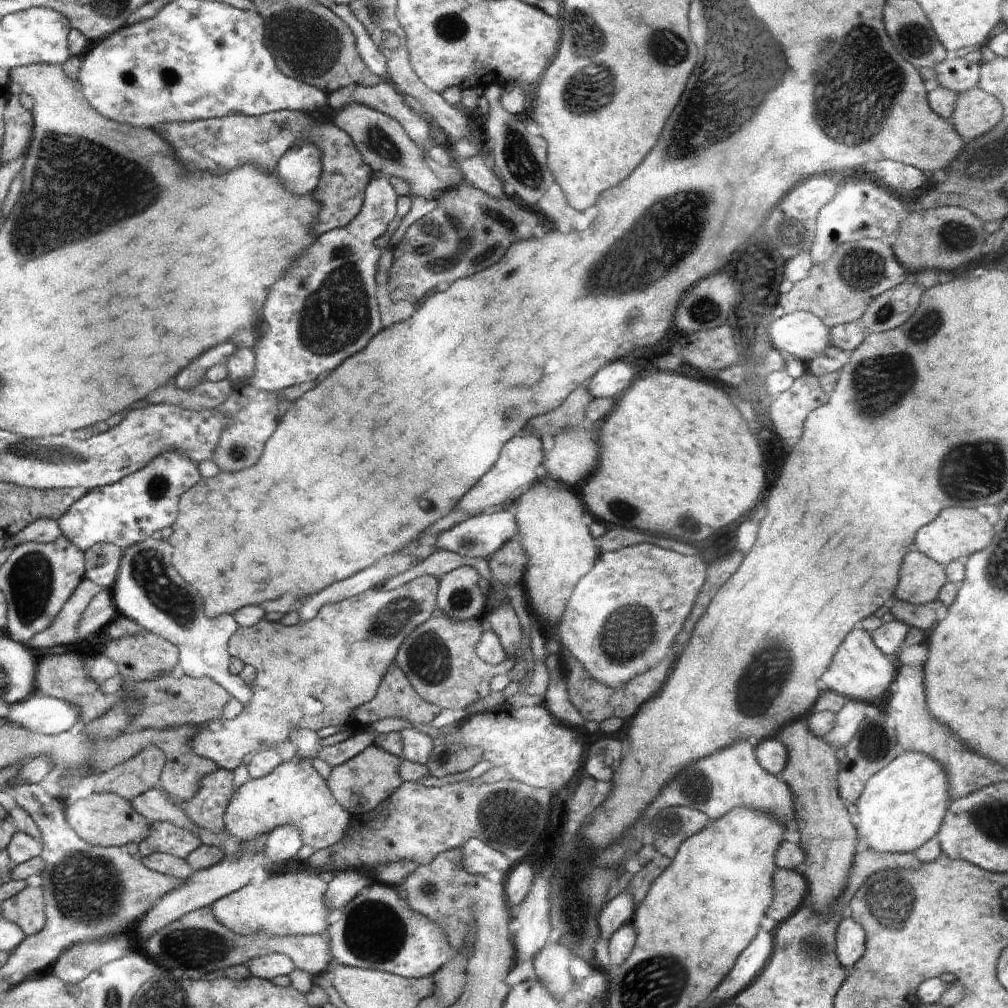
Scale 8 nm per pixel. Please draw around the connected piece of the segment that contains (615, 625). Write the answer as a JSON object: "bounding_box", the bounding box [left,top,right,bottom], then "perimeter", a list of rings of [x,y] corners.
{"bounding_box":[560,544,706,688],"perimeter":[[[638,544],[618,552],[604,552],[592,570],[576,584],[568,600],[560,622],[562,644],[566,644],[574,658],[584,664],[590,678],[610,688],[620,688],[620,684],[630,678],[638,678],[638,674],[656,666],[666,656],[694,606],[704,578],[706,566],[700,556],[676,554],[654,544]]]}

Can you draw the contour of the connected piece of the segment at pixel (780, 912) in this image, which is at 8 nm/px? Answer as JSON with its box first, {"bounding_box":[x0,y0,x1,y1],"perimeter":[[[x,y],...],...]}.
{"bounding_box":[768,868,806,922],"perimeter":[[[778,868],[774,876],[774,902],[768,910],[776,922],[784,922],[790,918],[806,898],[806,880],[786,868]]]}

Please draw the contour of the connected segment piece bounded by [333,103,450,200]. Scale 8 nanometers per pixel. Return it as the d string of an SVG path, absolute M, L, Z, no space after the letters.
M350 103L336 112L333 122L356 142L362 160L374 171L374 174L380 171L390 178L402 177L406 179L411 186L410 198L423 196L436 200L450 188L434 174L434 170L428 166L422 149L408 140L408 133L391 116L370 108L366 104Z

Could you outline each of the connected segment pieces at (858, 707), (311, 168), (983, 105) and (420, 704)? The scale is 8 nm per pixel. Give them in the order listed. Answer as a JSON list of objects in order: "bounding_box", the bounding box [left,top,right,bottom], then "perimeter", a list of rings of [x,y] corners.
[{"bounding_box":[822,700,868,750],"perimeter":[[[850,700],[840,712],[838,712],[838,716],[835,718],[835,726],[836,728],[832,728],[832,732],[826,737],[822,738],[832,738],[832,740],[828,740],[830,744],[832,744],[834,750],[838,750],[840,746],[846,746],[848,742],[850,742],[850,738],[854,736],[854,732],[858,730],[858,726],[860,726],[860,722],[866,718],[866,708],[868,708],[868,704],[866,702],[860,702],[860,700]]]},{"bounding_box":[274,141,323,194],"perimeter":[[[312,141],[294,145],[274,166],[274,173],[282,178],[282,184],[294,194],[316,192],[322,174],[323,152]]]},{"bounding_box":[950,86,1002,142],"perimeter":[[[976,86],[959,94],[950,120],[954,120],[958,134],[970,142],[1000,124],[1002,117],[998,98]]]},{"bounding_box":[352,660,442,728],"perimeter":[[[395,660],[390,664],[388,670],[385,672],[384,678],[372,700],[361,704],[354,710],[352,720],[356,724],[366,728],[376,722],[377,720],[384,720],[387,718],[401,718],[409,723],[422,723],[428,725],[433,718],[436,718],[442,709],[435,704],[426,702],[410,684],[404,671],[396,664]]]}]

